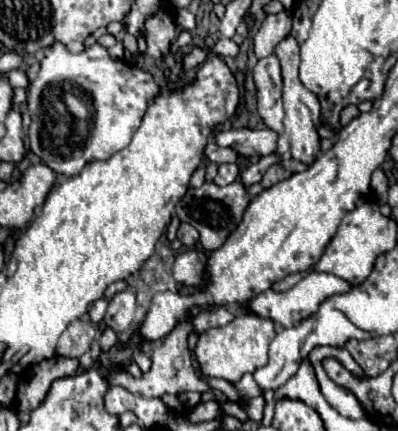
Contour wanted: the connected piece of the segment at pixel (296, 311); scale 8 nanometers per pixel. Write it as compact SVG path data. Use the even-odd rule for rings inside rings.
M310 272L306 278L302 278L294 288L290 288L288 292L274 292L274 290L266 290L262 294L258 294L256 298L252 298L250 302L246 302L244 306L250 308L252 312L256 312L262 318L270 318L276 326L282 328L292 328L292 324L300 324L300 320L306 320L308 316L312 316L312 312L316 312L316 308L334 294L344 294L352 288L352 284L348 284L346 280L340 280L338 276L326 274L326 272Z

